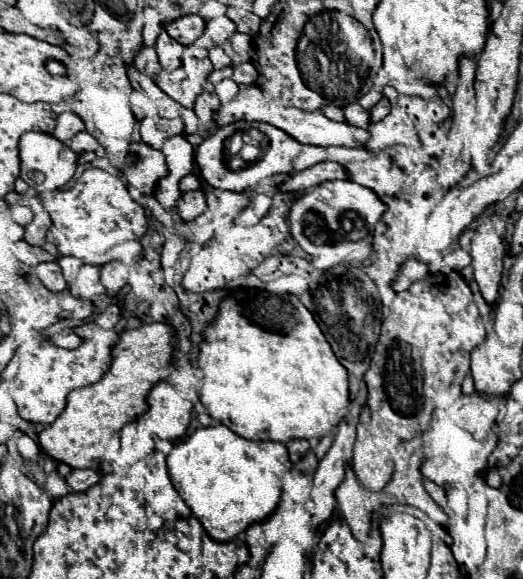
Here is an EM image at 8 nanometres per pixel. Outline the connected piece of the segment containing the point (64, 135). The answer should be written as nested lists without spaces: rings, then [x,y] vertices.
[[[72,110],[70,112],[64,112],[56,118],[56,128],[52,132],[52,136],[60,142],[66,142],[70,140],[74,134],[78,134],[80,130],[84,130],[84,122],[78,114],[74,114]]]

